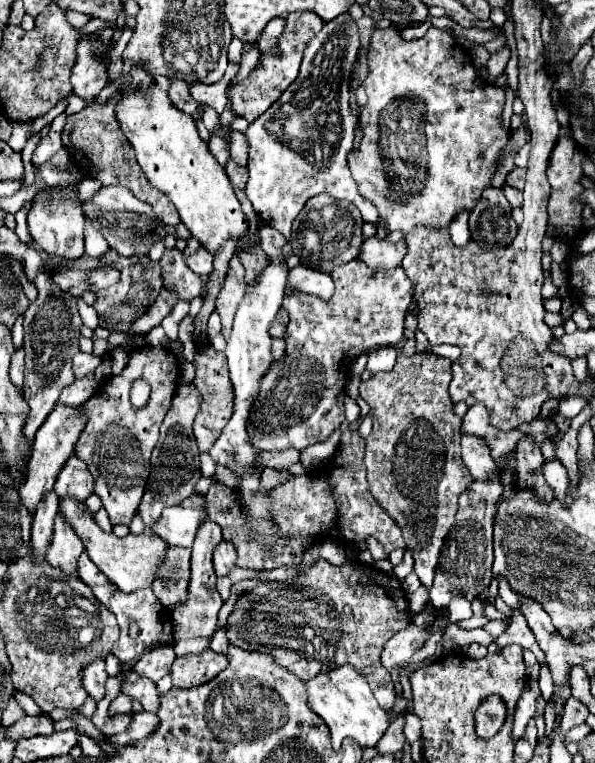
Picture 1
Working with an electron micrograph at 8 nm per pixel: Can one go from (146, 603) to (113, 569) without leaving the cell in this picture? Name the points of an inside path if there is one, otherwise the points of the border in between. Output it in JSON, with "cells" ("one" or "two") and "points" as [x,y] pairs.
{"cells":"two","points":[[85,551],[91,562],[104,574],[104,577],[107,577],[108,581],[119,587],[119,590],[131,593],[149,587]]}

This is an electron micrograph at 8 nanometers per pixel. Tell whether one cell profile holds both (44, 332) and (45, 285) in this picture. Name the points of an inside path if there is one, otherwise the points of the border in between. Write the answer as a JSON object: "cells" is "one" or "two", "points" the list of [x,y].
{"cells":"one","points":[[41,309]]}

